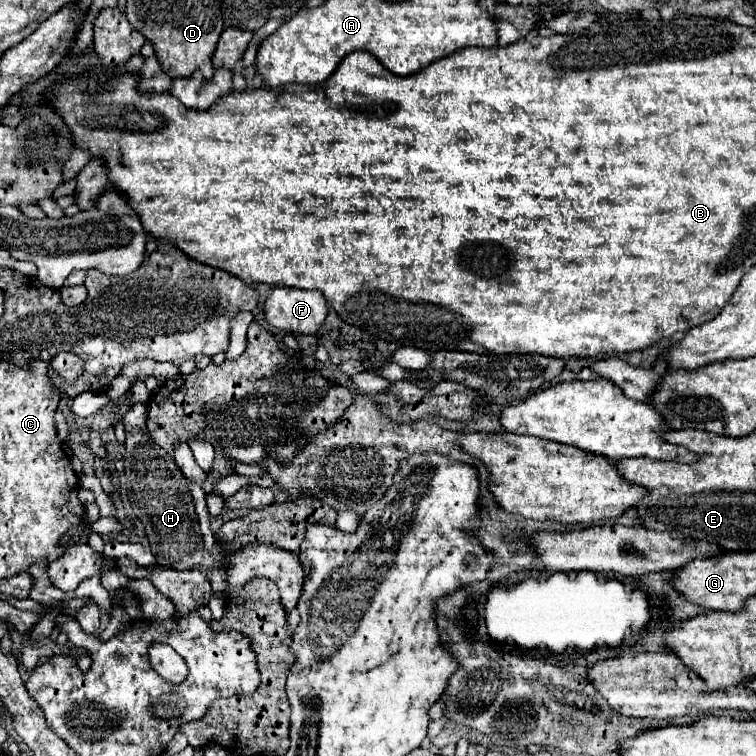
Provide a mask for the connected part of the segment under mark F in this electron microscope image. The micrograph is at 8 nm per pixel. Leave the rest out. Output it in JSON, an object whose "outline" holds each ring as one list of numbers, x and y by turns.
{"outline":[[274,286,266,298,264,314,266,322,278,330,314,334,328,314,328,302,320,290]]}

